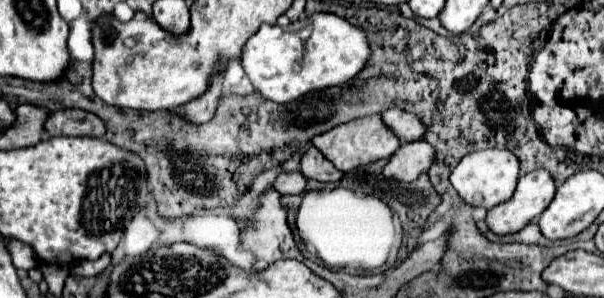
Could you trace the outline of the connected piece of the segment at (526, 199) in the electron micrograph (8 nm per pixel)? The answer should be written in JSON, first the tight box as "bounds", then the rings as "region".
{"bounds":[487,170,555,234],"region":[[[533,170],[517,182],[515,194],[487,212],[487,226],[493,234],[513,234],[537,218],[553,200],[555,182],[545,170]]]}

